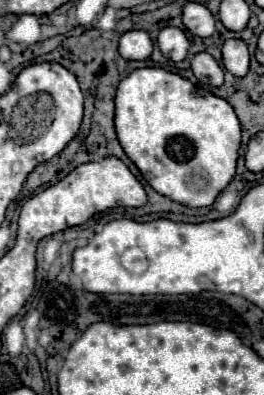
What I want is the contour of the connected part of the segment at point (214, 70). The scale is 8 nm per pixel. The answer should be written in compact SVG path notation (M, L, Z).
M197 53L191 59L191 71L203 85L211 85L211 87L223 85L223 69L209 53Z

